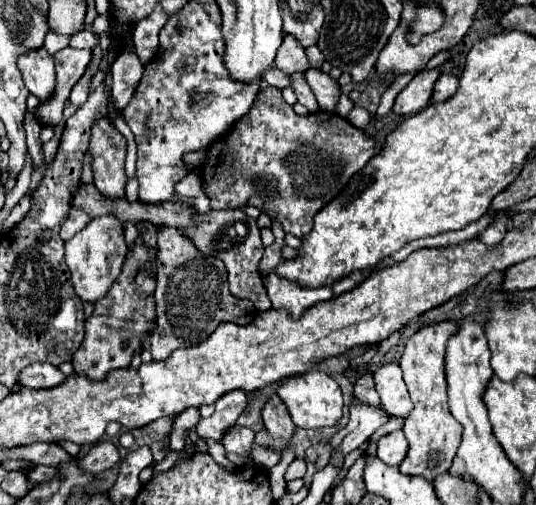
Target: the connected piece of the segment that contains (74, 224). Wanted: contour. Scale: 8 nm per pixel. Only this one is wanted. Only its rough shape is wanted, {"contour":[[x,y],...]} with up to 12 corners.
{"contour":[[70,209],[60,227],[60,237],[68,241],[84,229],[90,217],[80,209]]}

